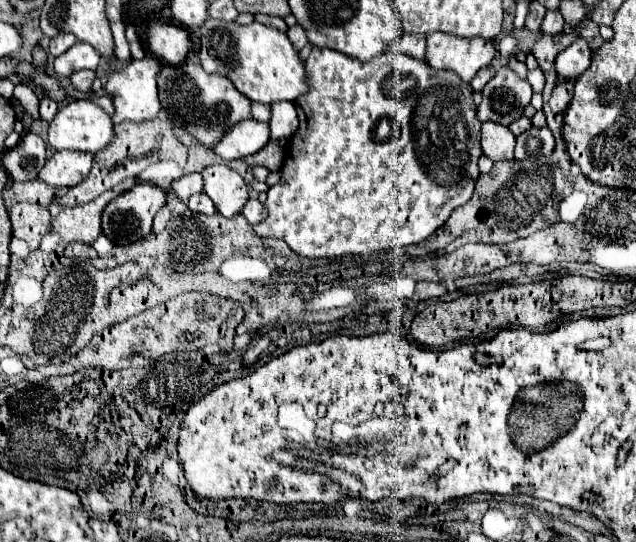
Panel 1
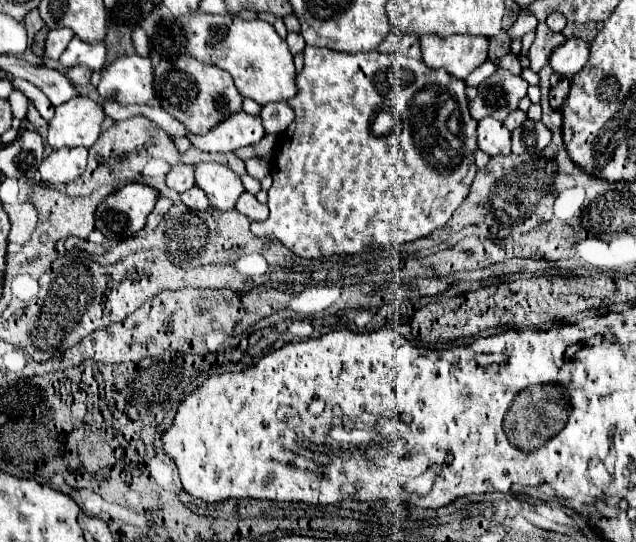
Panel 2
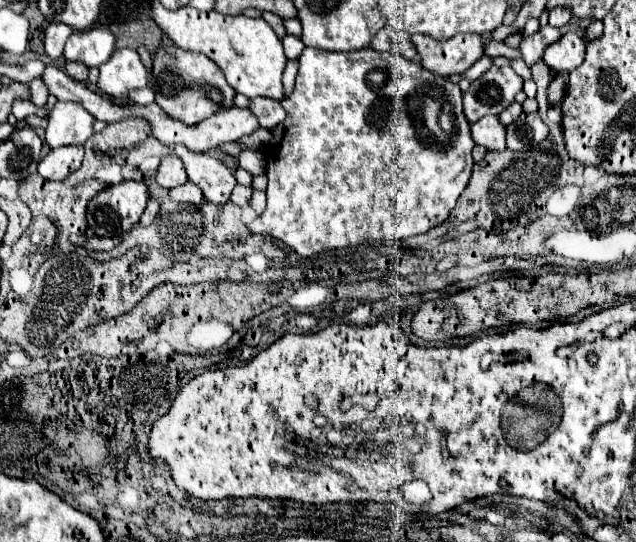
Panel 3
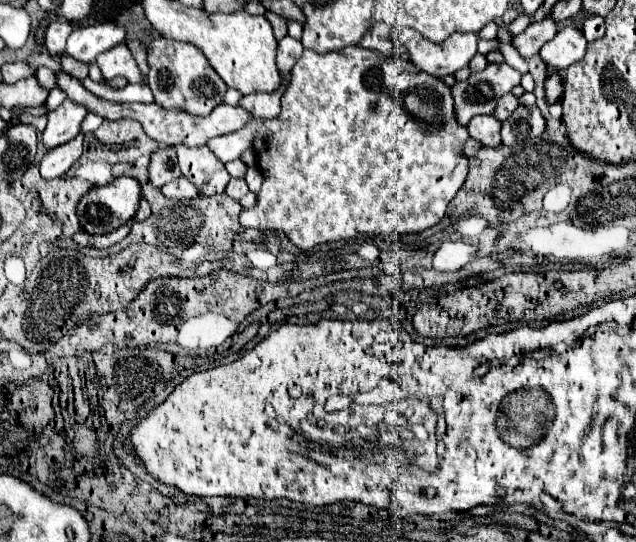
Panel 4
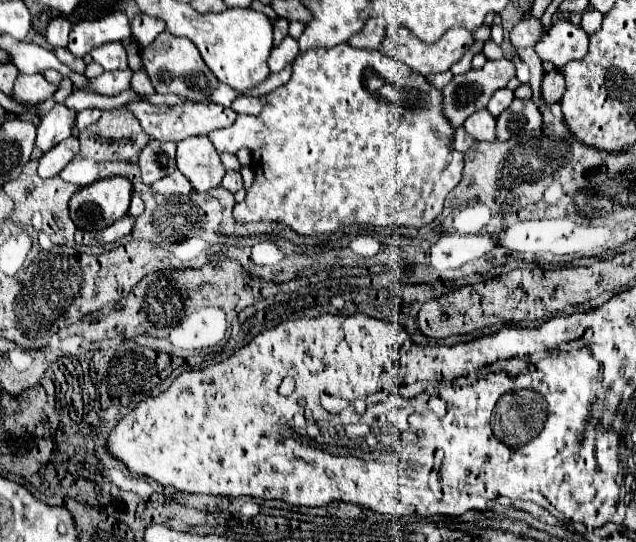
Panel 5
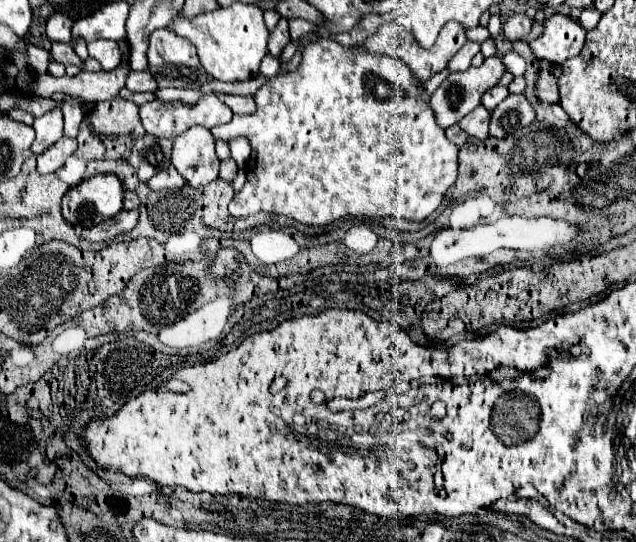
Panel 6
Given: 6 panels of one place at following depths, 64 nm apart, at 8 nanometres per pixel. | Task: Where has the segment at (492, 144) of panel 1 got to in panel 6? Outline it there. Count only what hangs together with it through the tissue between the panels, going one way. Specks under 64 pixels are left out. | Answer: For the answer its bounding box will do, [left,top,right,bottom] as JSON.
[458,106,490,140]

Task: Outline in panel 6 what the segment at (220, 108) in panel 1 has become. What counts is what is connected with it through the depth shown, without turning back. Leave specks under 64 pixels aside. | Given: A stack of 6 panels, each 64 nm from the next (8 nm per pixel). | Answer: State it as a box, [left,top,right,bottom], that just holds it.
[148,28,212,90]

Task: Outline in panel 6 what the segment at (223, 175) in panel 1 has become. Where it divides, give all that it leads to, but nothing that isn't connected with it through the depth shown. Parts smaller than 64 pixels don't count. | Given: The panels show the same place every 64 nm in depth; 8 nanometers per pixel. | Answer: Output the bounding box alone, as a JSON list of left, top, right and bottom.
[172,128,220,188]

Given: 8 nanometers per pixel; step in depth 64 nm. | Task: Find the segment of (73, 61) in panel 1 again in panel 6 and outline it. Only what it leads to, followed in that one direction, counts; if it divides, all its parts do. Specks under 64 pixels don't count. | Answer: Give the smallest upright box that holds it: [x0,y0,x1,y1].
[72,2,128,44]

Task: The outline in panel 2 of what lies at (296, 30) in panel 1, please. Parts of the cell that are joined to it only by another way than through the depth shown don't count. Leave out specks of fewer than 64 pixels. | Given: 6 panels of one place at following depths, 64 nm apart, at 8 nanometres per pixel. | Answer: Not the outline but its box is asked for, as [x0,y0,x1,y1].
[286,32,306,54]

